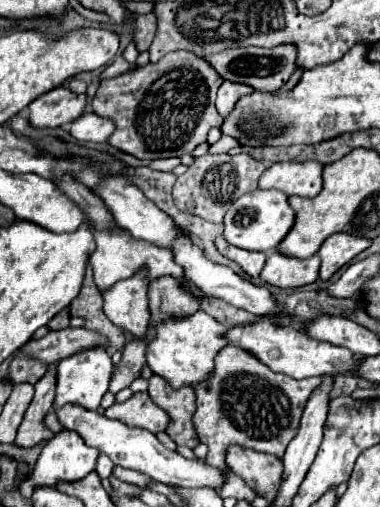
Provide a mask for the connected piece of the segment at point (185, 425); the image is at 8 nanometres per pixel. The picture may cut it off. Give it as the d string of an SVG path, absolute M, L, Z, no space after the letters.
M153 374L149 380L149 396L171 418L167 426L167 434L171 436L171 440L179 446L187 446L193 450L199 444L197 432L191 420L195 414L195 392L191 388L171 390L167 382L163 382L159 376Z

